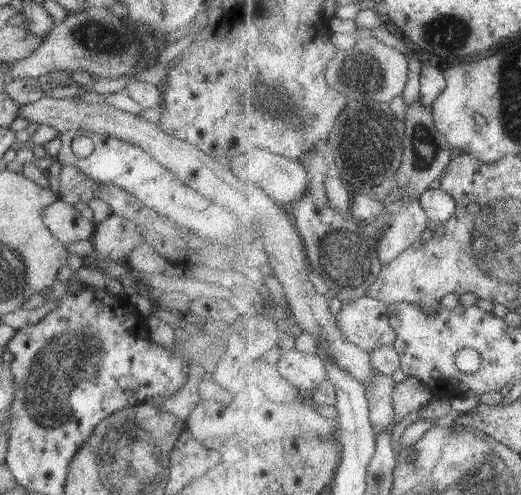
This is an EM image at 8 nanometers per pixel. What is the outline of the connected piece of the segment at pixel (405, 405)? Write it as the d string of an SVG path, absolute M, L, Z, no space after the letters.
M409 377L397 385L394 392L396 417L394 424L403 422L411 412L415 412L427 404L435 401L427 383L420 378Z

